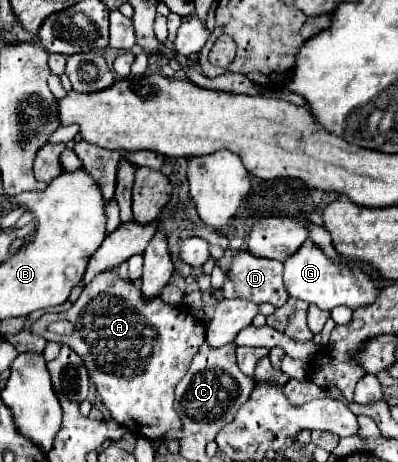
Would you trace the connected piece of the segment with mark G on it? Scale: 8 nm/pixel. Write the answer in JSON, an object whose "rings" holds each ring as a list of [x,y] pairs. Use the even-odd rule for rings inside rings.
{"rings":[[[307,240],[305,246],[299,248],[295,254],[291,254],[283,264],[285,264],[283,282],[287,294],[291,298],[299,298],[309,304],[317,304],[321,310],[333,310],[335,306],[341,304],[357,308],[373,302],[375,294],[379,292],[373,278],[359,265],[347,261],[342,261],[339,266],[333,264],[311,240]]]}

